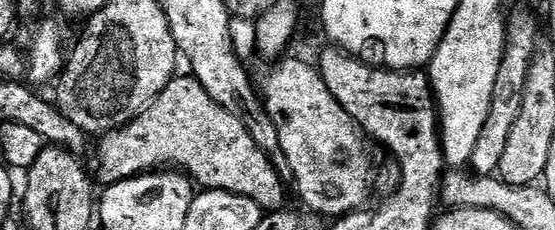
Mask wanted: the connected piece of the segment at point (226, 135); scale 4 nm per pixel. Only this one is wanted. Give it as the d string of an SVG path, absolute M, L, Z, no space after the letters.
M176 76L166 85L164 92L160 92L158 99L146 107L143 114L119 130L109 130L97 142L98 174L106 184L154 172L159 168L177 168L193 179L202 190L227 190L233 194L243 194L256 200L264 212L277 212L287 205L286 190L282 187L285 186L284 180L274 171L269 156L249 135L248 128L226 108L212 100L193 76Z

